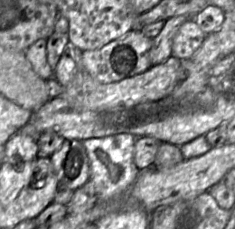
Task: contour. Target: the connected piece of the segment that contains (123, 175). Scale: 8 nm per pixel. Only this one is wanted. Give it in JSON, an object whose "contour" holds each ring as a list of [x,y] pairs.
{"contour":[[[120,133],[85,139],[82,144],[89,159],[90,180],[96,188],[98,200],[110,200],[126,195],[140,172],[134,163],[135,136]]]}

